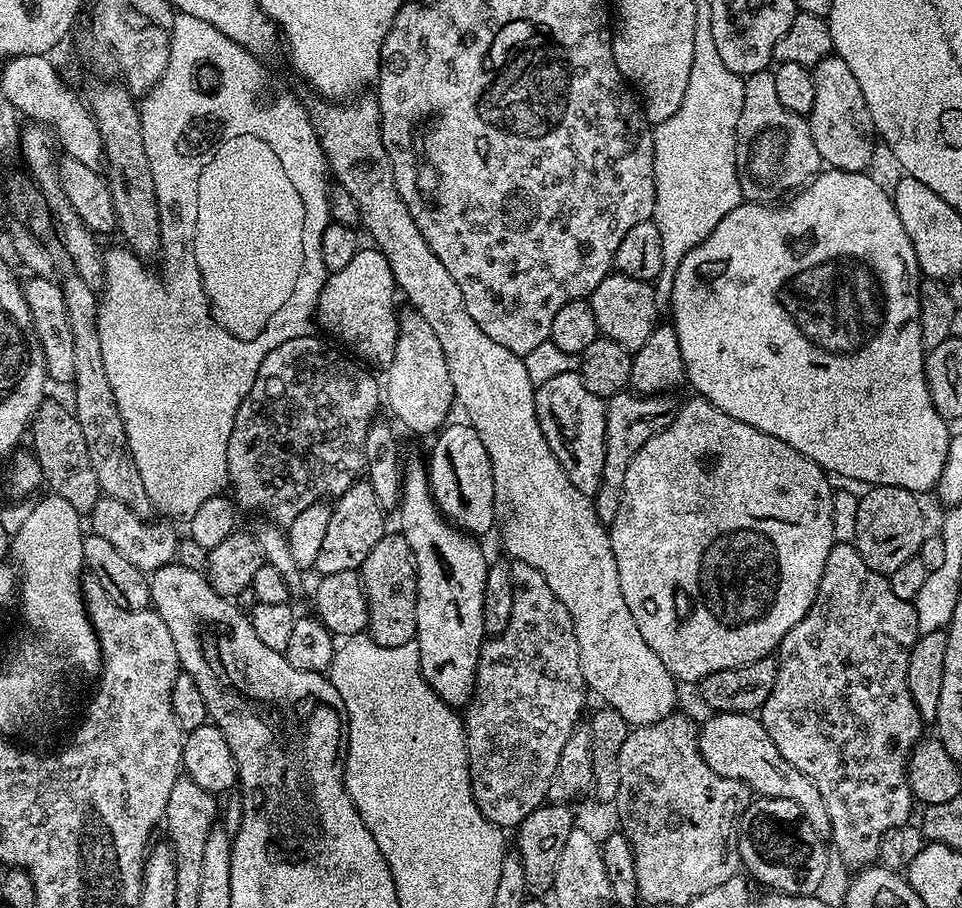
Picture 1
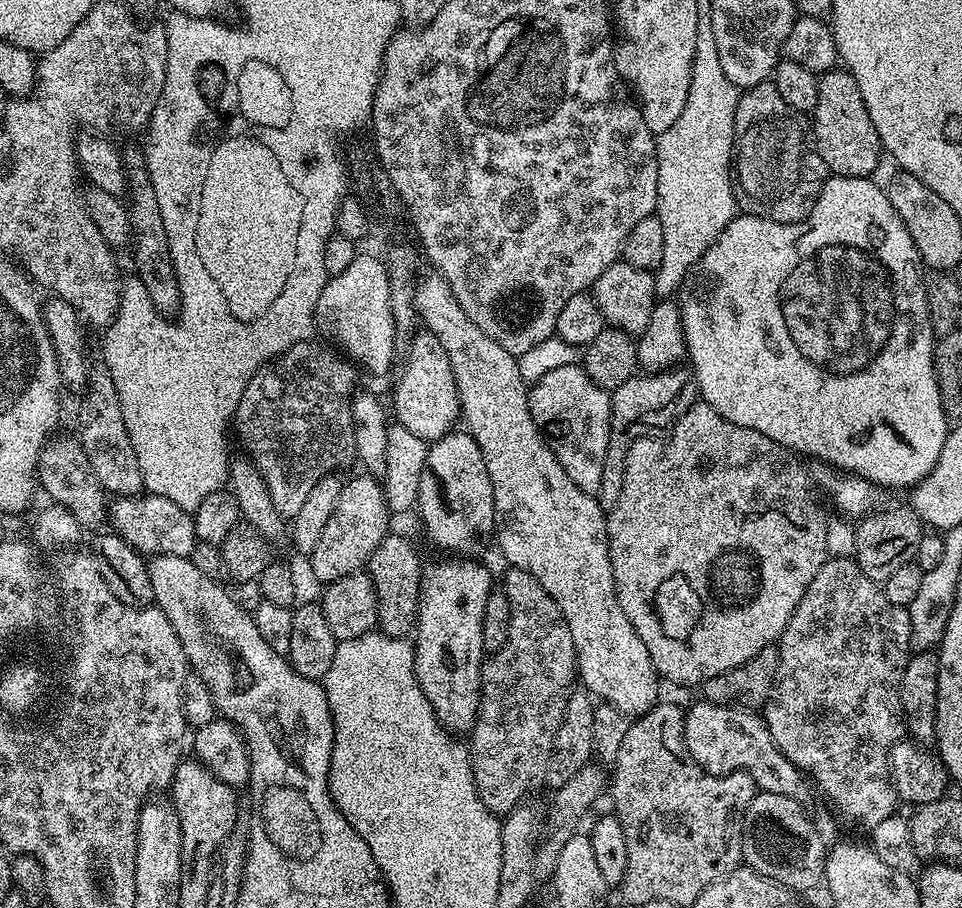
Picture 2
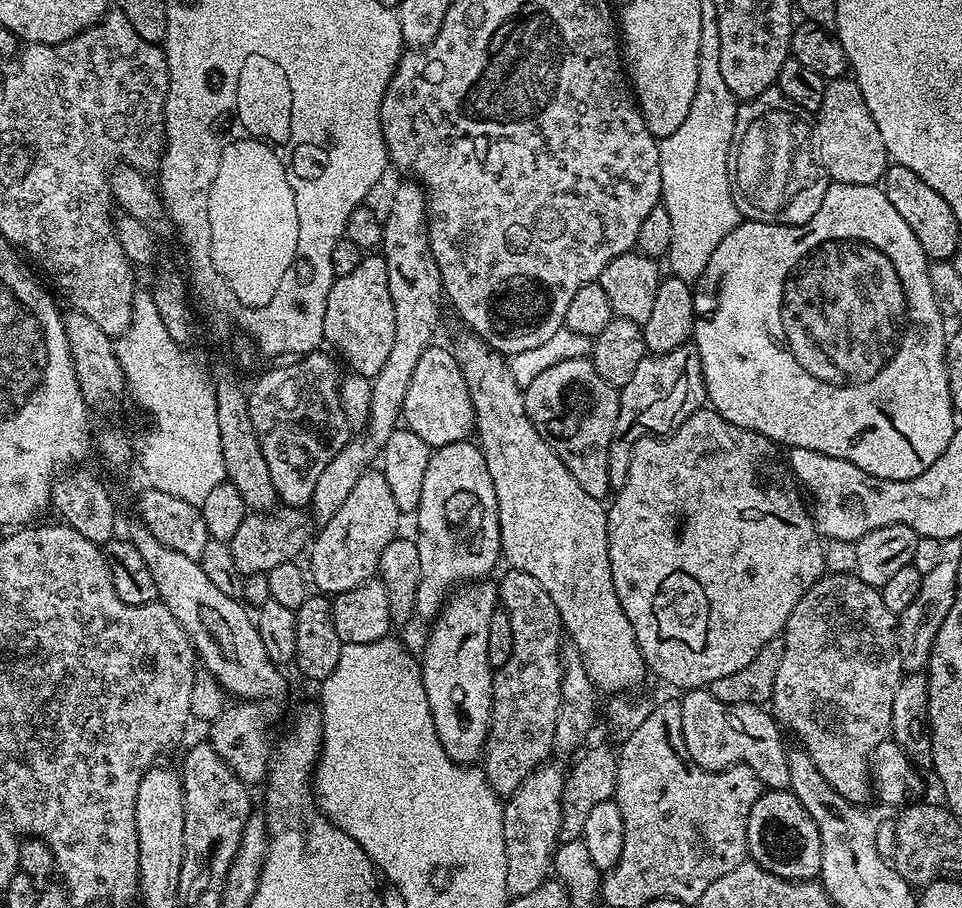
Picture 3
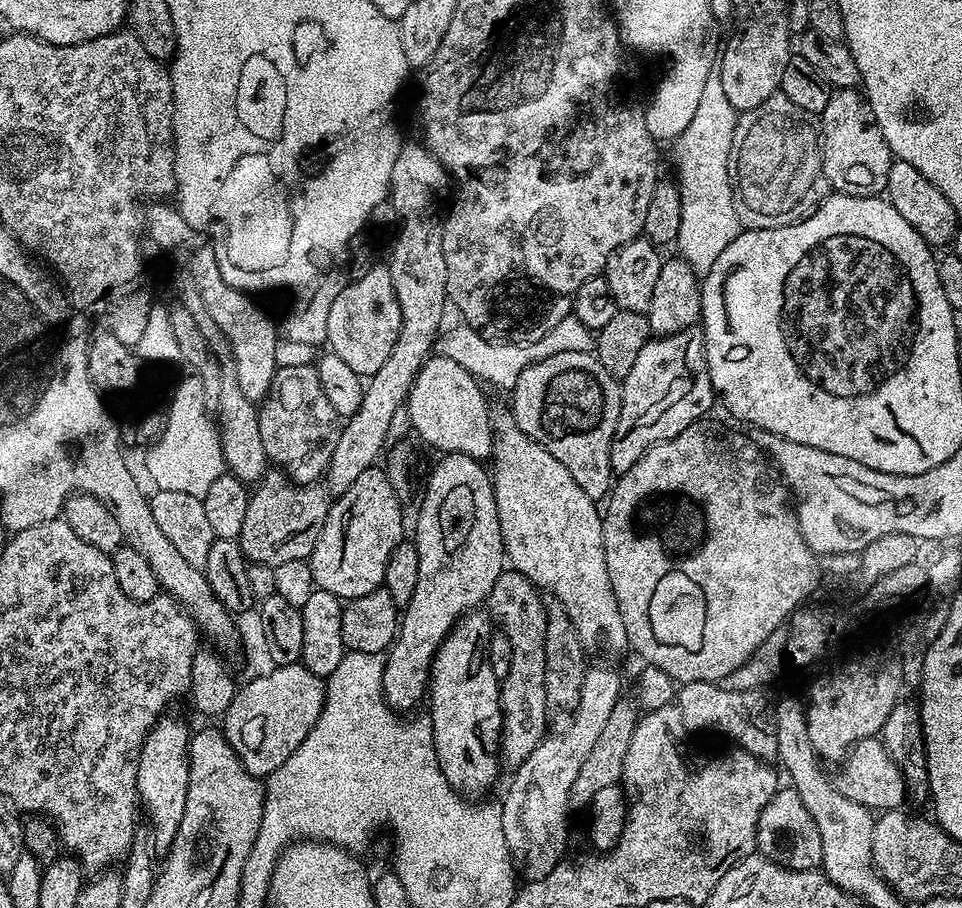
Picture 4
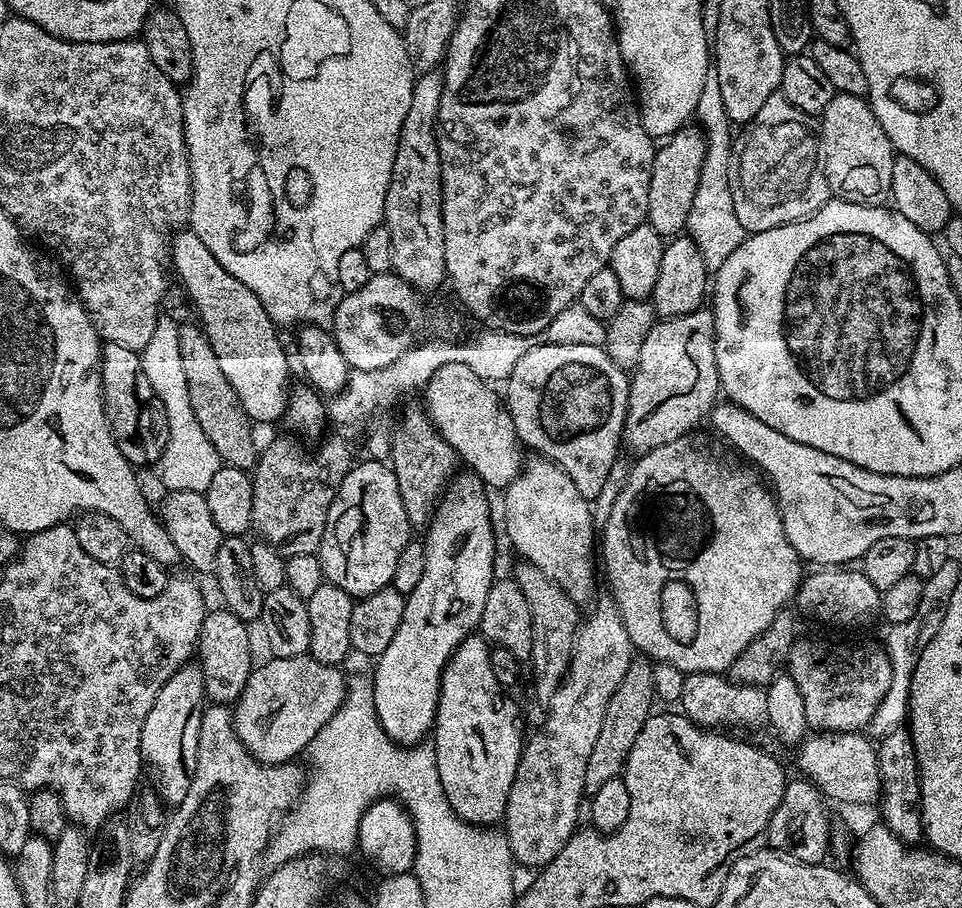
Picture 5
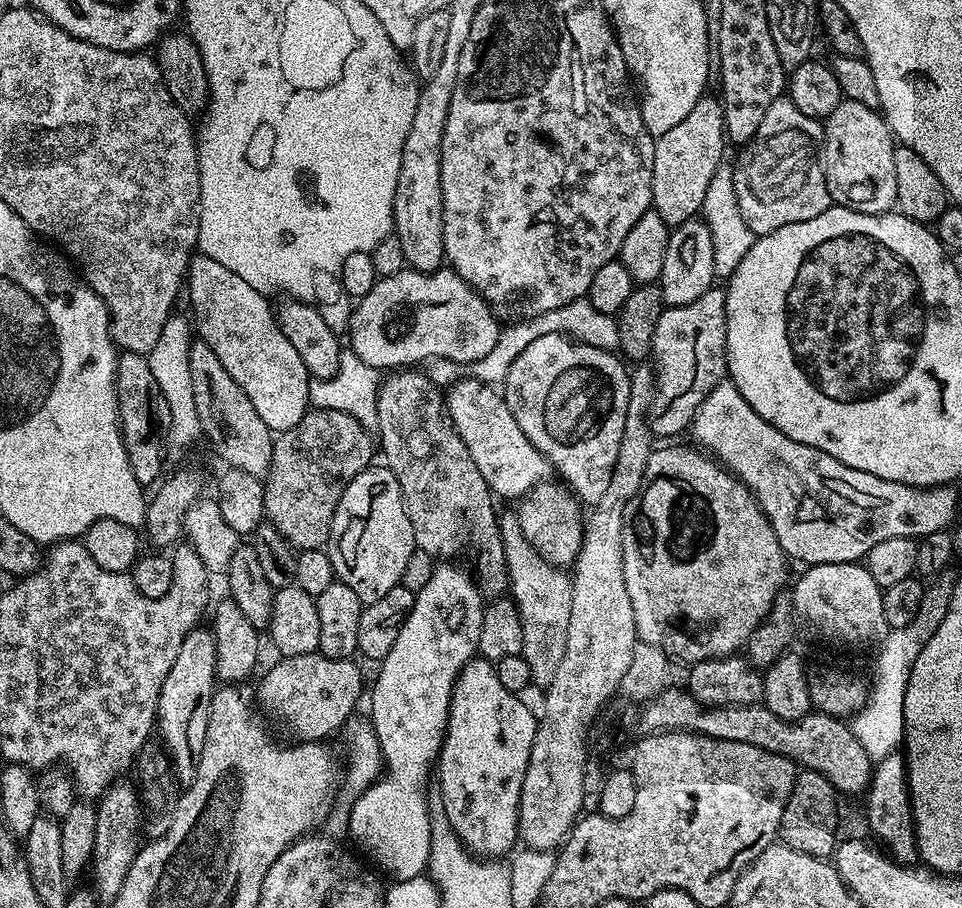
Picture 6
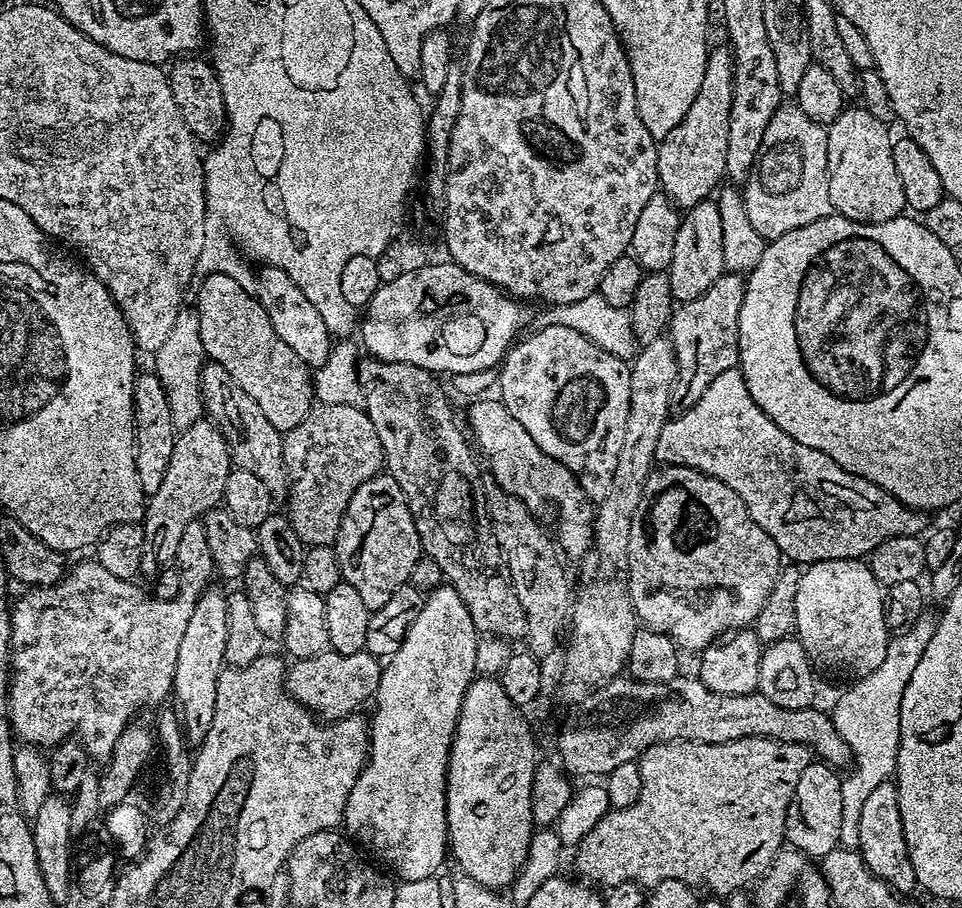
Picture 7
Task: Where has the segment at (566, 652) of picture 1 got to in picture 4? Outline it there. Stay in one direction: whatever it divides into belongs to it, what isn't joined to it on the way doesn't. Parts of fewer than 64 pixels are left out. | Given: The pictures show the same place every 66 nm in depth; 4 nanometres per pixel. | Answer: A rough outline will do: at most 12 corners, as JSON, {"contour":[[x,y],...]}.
{"contour":[[521,572],[494,582],[487,611],[510,638],[500,681],[499,757],[514,770],[542,742],[546,622]]}

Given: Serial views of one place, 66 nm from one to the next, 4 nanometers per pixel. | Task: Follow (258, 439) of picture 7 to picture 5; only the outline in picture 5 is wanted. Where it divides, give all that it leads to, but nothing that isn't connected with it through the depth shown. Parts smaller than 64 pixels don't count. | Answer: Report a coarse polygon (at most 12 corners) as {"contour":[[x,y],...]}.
{"contour":[[199,323],[179,325],[194,418],[229,468],[255,469],[253,421]]}

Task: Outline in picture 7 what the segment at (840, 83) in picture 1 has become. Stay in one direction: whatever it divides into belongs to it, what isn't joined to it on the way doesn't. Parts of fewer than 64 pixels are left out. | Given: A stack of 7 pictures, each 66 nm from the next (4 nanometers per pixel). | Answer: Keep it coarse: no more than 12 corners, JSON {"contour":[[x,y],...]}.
{"contour":[[863,106],[827,125],[833,213],[890,222],[906,205],[889,125]]}

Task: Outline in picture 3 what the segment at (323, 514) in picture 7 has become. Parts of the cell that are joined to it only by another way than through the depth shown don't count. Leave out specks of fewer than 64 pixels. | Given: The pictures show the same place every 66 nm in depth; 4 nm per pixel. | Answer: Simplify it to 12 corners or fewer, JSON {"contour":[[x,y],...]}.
{"contour":[[303,507],[252,510],[228,541],[244,577],[299,557],[314,539]]}

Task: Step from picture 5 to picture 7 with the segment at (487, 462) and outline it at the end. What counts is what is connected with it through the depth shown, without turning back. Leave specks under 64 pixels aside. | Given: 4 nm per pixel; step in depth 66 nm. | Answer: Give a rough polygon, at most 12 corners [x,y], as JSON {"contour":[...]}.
{"contour":[[499,399],[468,428],[491,479],[537,514],[556,511],[565,557],[592,547],[593,501]]}

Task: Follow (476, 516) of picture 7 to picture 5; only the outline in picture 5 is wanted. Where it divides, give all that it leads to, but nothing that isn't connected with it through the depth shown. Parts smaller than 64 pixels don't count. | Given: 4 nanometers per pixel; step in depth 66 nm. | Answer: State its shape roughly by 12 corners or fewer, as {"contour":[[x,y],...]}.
{"contour":[[423,411],[400,424],[390,467],[408,520],[427,525],[457,475]]}

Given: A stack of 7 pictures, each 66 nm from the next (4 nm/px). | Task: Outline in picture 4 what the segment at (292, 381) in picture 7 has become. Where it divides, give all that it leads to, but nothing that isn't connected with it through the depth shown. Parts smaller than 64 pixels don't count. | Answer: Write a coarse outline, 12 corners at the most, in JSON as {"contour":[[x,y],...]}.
{"contour":[[168,202],[147,235],[190,274],[229,342],[246,398],[278,369],[277,331],[232,284],[212,245]]}

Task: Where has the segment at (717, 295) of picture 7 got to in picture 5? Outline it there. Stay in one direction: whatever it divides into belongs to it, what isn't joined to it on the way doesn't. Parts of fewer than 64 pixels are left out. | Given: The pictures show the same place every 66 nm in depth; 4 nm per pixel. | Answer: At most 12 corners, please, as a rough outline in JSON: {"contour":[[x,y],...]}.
{"contour":[[711,307],[657,319],[622,437],[644,456],[721,395]]}

